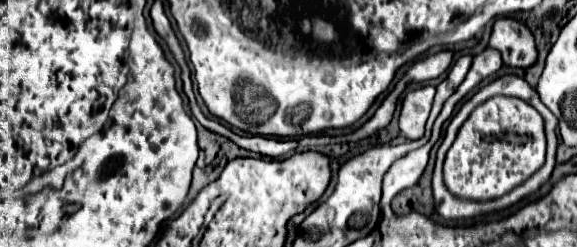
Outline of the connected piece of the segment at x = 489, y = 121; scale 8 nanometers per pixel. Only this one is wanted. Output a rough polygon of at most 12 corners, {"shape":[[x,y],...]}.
{"shape":[[479,104],[447,152],[455,196],[493,200],[545,162],[541,114]]}

